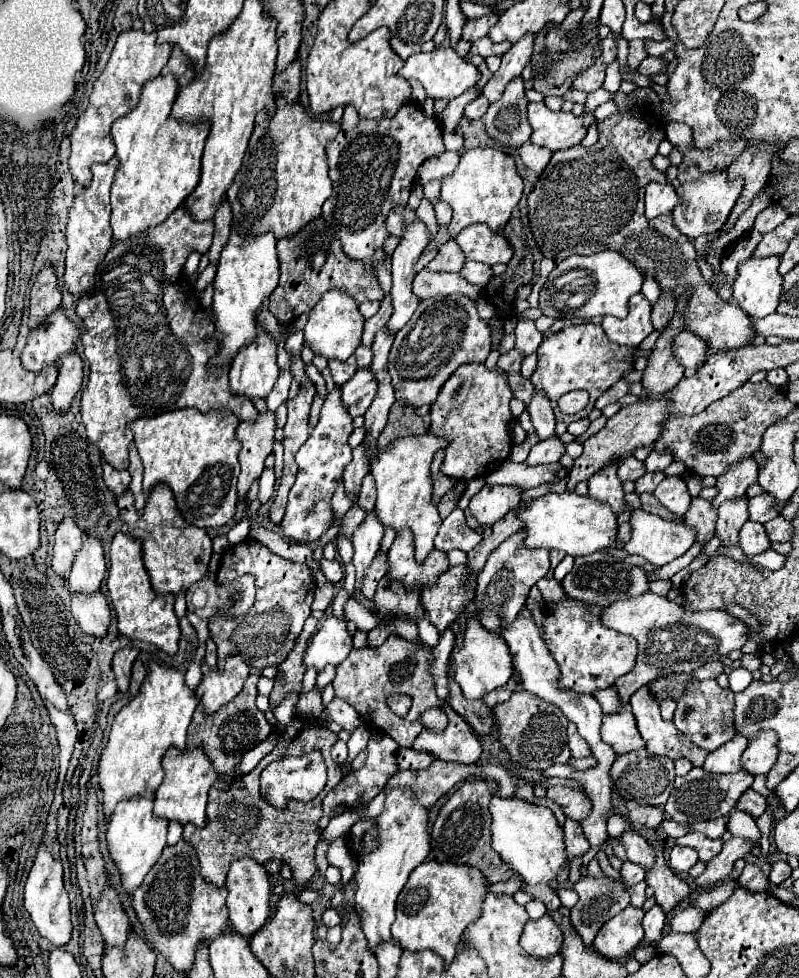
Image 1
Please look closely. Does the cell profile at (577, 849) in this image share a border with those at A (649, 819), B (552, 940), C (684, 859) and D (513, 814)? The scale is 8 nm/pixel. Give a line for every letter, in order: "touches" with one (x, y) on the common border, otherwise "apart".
A: apart
B: apart
C: apart
D: touches (564, 844)

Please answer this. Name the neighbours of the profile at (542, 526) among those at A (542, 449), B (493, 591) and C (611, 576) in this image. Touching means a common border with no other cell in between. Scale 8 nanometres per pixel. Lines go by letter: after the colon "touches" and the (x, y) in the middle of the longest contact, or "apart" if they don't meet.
A: apart
B: touches (531, 548)
C: touches (590, 553)

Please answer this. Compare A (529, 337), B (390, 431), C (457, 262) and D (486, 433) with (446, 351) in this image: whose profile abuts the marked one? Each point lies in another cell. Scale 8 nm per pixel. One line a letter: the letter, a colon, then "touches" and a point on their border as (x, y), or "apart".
A: apart
B: touches (404, 405)
C: apart
D: touches (450, 377)

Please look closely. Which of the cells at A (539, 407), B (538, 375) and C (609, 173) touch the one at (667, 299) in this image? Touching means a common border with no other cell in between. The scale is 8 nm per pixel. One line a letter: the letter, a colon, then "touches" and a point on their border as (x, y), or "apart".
A: apart
B: apart
C: touches (673, 295)

